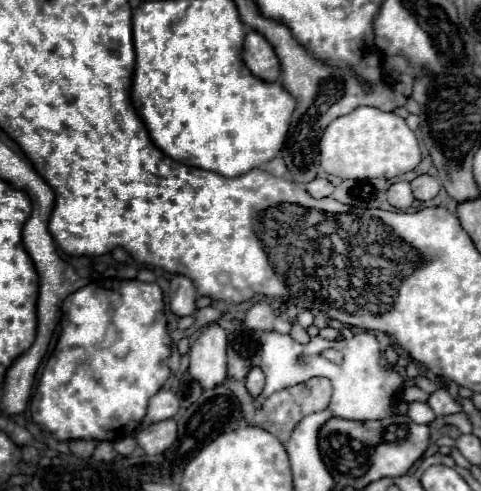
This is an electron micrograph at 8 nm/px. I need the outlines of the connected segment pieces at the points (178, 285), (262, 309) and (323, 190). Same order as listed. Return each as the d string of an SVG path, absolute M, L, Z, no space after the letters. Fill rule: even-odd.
M176 274L170 280L170 310L176 316L190 316L196 310L196 288L188 276Z
M264 300L252 304L252 308L246 312L244 326L252 328L252 330L260 330L260 332L266 332L266 330L290 332L290 328L292 328L292 324L286 318L276 316L274 310L272 310L272 306L266 304Z
M314 178L314 180L310 180L310 182L304 186L304 190L306 190L310 196L314 196L314 198L326 198L326 196L332 194L334 186L332 186L328 180Z

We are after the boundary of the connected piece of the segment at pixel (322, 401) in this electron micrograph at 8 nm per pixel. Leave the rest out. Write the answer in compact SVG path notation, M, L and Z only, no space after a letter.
M228 376L224 380L224 386L230 388L236 396L238 396L238 402L242 404L242 412L244 412L244 420L252 426L260 426L268 432L272 432L280 442L288 442L290 440L290 432L294 430L294 426L308 414L312 412L318 412L318 410L324 410L330 402L330 396L332 396L332 384L326 380L326 378L312 378L304 384L296 384L296 386L290 386L286 390L280 390L280 392L274 392L260 408L256 408L252 404L252 396L246 392L244 388L244 380L234 380L232 376Z

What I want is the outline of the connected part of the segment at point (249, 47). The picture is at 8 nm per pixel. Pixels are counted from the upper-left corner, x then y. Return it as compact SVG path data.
M248 32L244 40L244 62L250 68L250 72L262 80L274 82L280 78L280 60L270 46L270 42L258 34L258 32Z

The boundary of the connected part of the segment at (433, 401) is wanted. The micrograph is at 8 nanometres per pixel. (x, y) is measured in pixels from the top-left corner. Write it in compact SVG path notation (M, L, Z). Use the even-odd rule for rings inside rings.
M440 388L440 390L436 390L434 394L430 394L428 404L432 406L432 410L434 410L438 416L442 416L442 414L456 414L456 412L462 410L462 406L456 404L456 400L448 394L446 388Z

